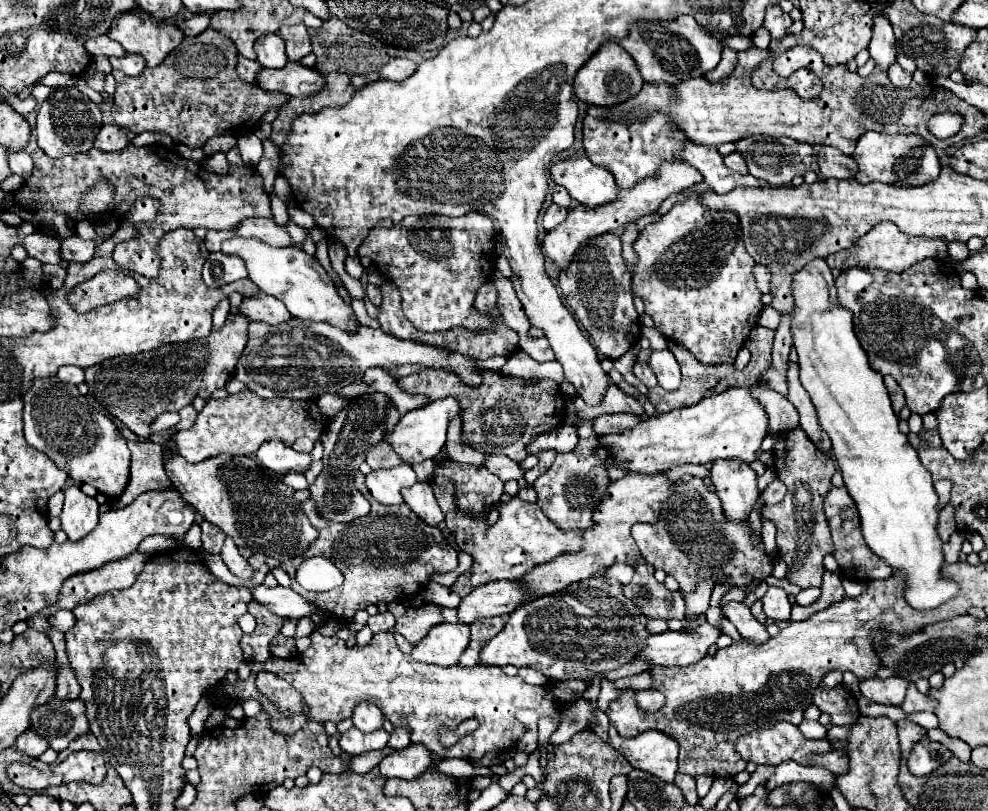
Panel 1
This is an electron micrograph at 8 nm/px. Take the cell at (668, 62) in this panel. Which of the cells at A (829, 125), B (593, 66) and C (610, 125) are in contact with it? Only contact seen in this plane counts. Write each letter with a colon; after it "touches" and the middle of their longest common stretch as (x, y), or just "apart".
A: touches (689, 79)
B: touches (633, 61)
C: touches (660, 83)

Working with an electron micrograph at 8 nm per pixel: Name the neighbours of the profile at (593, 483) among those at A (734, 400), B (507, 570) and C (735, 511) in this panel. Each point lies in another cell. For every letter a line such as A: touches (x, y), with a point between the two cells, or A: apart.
A: touches (602, 450)
B: touches (552, 521)
C: apart

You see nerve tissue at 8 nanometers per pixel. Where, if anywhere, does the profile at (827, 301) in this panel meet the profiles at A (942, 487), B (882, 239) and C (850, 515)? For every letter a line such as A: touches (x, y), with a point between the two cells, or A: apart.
A: touches (937, 495)
B: touches (828, 264)
C: touches (862, 532)

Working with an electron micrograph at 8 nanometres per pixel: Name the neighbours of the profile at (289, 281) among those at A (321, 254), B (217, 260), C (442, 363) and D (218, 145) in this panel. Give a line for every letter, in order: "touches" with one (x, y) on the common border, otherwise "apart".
A: touches (325, 271)
B: touches (240, 257)
C: touches (345, 331)
D: apart

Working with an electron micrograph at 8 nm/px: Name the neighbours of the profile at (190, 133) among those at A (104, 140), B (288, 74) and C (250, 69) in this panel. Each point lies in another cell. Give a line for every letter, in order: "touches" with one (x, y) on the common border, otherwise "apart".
A: touches (120, 126)
B: touches (272, 91)
C: touches (239, 75)

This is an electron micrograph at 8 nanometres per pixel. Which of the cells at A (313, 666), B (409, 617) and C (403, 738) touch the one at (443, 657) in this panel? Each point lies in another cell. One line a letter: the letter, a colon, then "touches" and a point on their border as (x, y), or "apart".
A: touches (431, 663)
B: touches (428, 632)
C: apart

